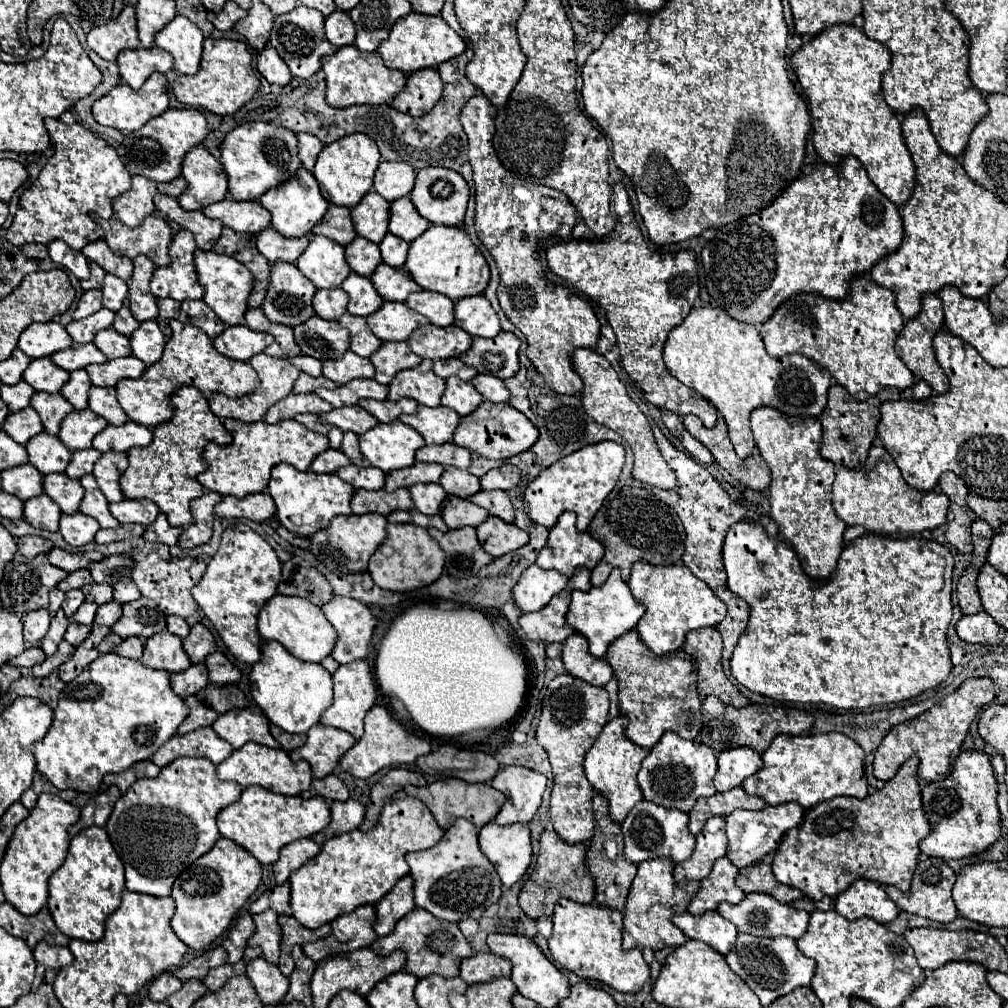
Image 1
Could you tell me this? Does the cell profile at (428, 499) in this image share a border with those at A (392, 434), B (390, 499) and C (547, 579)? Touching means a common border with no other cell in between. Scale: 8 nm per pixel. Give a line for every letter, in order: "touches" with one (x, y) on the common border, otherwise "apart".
A: apart
B: touches (411, 498)
C: apart

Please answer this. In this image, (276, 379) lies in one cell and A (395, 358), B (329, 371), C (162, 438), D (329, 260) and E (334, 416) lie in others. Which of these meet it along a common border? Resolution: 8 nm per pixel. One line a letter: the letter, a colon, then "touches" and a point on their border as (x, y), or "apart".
A: apart
B: apart
C: touches (211, 410)
D: apart
E: apart

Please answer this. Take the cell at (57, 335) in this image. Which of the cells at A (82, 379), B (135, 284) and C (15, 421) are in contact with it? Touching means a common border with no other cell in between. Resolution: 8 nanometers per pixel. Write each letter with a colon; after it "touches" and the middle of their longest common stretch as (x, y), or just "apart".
A: apart
B: apart
C: apart

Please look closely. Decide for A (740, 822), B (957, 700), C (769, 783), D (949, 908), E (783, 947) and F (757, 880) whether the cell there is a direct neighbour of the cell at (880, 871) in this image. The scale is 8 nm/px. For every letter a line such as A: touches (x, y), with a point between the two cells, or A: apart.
A: touches (788, 830)
B: touches (903, 763)
C: touches (835, 797)
D: touches (910, 882)
E: apart
F: touches (782, 882)

